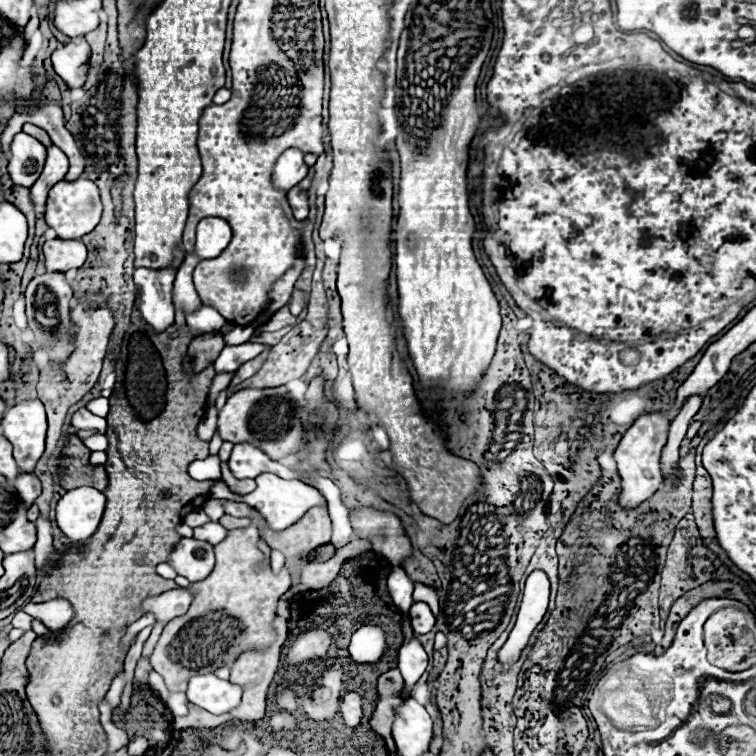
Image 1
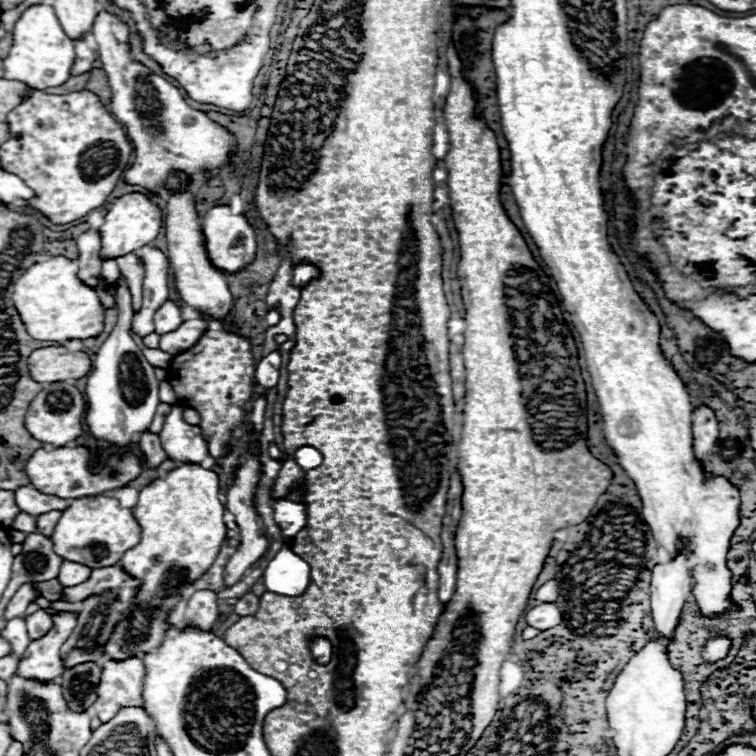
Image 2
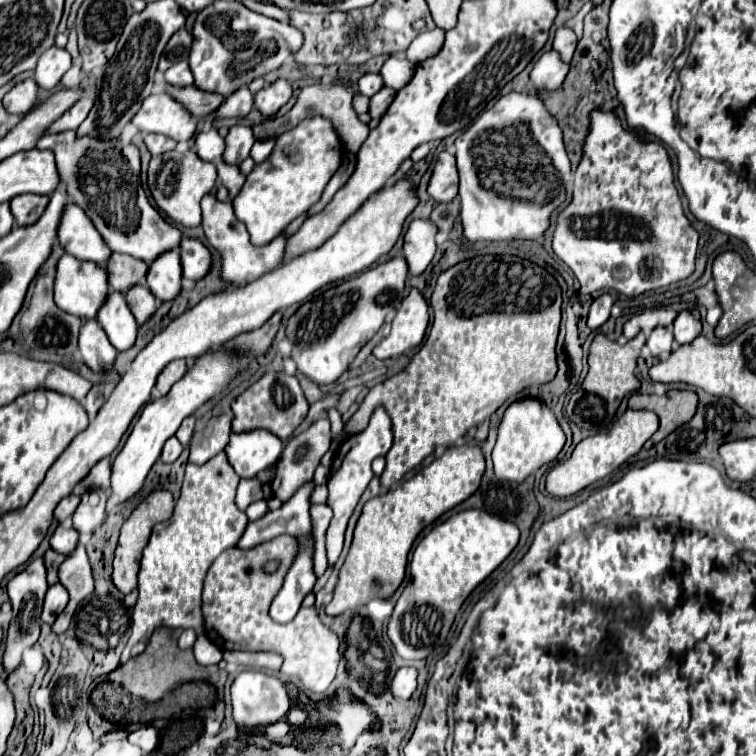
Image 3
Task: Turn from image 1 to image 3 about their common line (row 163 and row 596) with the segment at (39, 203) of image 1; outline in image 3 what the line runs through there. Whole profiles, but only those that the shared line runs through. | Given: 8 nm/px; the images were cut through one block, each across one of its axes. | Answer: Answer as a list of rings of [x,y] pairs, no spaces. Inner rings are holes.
[[[54,584],[48,588],[46,592],[46,600],[44,600],[44,610],[41,613],[41,620],[46,623],[54,624],[56,616],[66,608],[68,602],[68,592],[64,590],[62,584]]]

